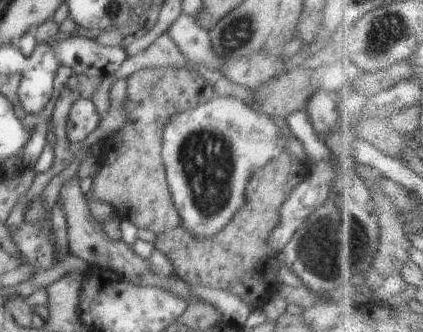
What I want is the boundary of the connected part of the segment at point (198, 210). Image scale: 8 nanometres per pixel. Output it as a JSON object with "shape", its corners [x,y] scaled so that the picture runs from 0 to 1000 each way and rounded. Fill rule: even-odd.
{"shape":[[[506,283],[492,310],[411,340],[388,383],[383,479],[392,506],[395,554],[435,684],[463,726],[468,714],[496,714],[515,702],[553,642],[579,611],[579,569],[600,515],[634,497],[652,467],[671,455],[681,407],[667,407],[657,377],[619,340],[582,322],[558,292]]]}

